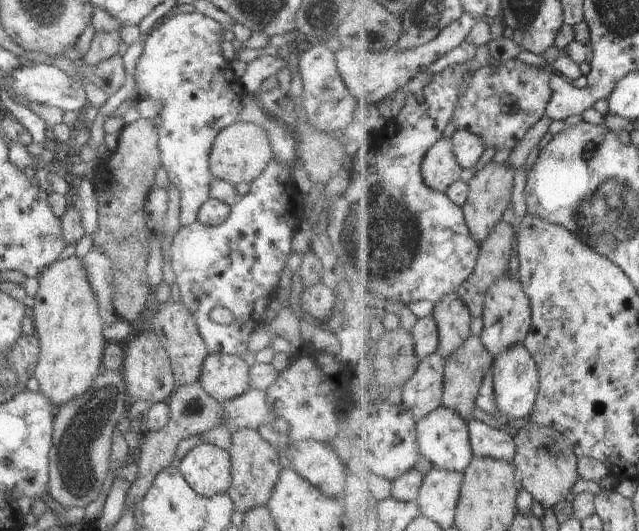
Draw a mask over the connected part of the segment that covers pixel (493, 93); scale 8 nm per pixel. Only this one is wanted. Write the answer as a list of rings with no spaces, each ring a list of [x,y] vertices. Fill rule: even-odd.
[[[518,59],[508,63],[500,63],[500,66],[491,64],[481,68],[470,78],[467,90],[460,98],[459,107],[453,119],[455,127],[457,130],[468,130],[479,135],[487,148],[494,148],[497,151],[514,151],[528,135],[528,132],[547,116],[548,106],[551,105],[555,96],[551,86],[553,74],[554,71],[549,66],[536,68],[520,62]]]

